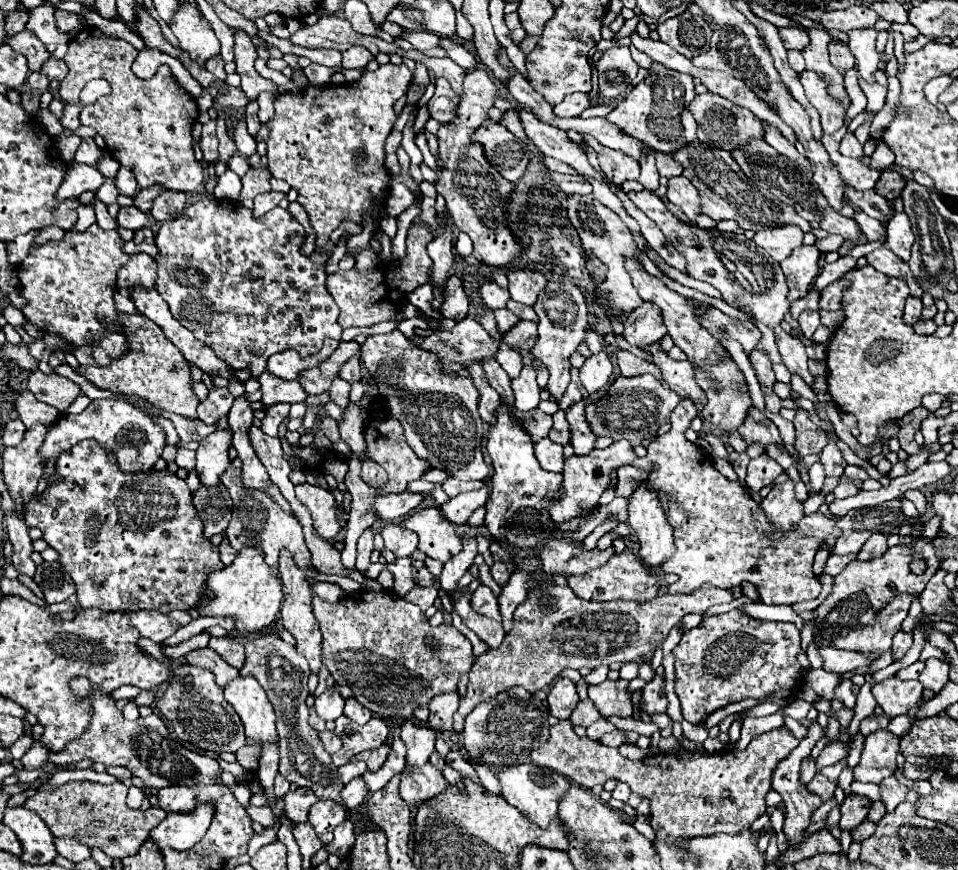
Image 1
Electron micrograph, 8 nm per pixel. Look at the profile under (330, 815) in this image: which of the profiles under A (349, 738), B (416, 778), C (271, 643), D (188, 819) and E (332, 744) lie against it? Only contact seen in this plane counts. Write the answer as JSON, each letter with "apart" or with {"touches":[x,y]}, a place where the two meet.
{"A":"apart","B":"apart","C":{"touches":[333,800]},"D":"apart","E":"apart"}

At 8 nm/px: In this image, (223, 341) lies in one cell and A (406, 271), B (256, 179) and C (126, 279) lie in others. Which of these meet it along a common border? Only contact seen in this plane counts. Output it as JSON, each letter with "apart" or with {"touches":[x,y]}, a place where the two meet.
{"A":{"touches":[334,301]},"B":{"touches":[244,205]},"C":{"touches":[156,272]}}

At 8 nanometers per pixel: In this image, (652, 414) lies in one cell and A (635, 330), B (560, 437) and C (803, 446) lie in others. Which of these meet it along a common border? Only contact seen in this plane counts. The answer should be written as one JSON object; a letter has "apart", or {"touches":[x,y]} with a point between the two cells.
{"A":"apart","B":"apart","C":"apart"}

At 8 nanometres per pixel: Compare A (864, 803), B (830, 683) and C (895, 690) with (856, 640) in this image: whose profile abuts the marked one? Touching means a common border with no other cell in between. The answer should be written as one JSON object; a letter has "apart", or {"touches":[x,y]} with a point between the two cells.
{"A":"apart","B":"apart","C":"apart"}

